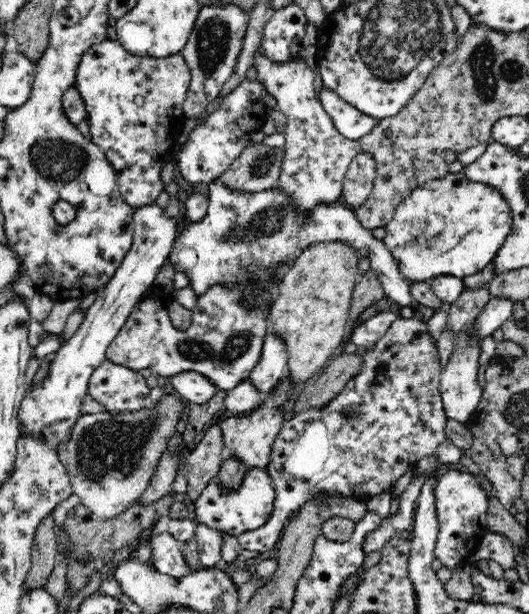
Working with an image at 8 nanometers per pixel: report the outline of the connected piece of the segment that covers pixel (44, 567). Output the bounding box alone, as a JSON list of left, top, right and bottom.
[25,514,60,590]

